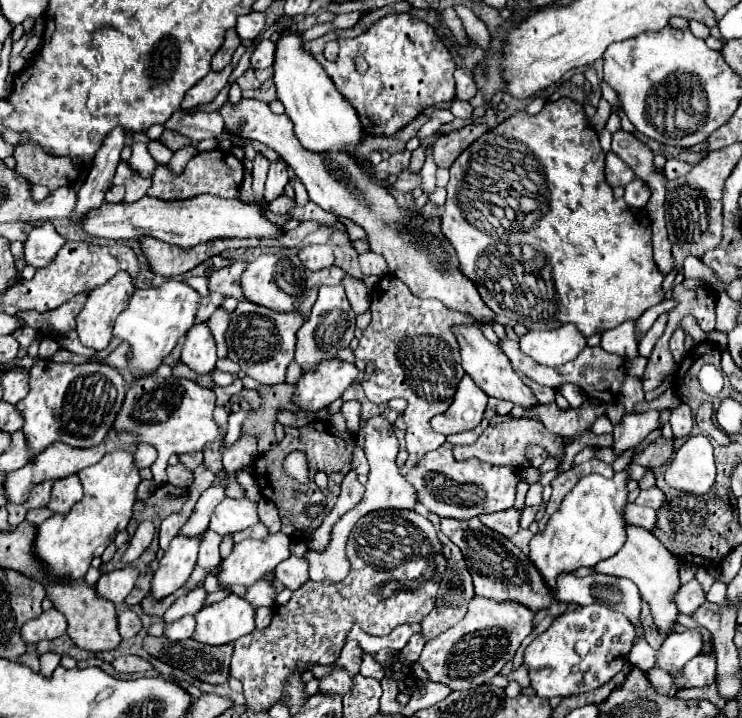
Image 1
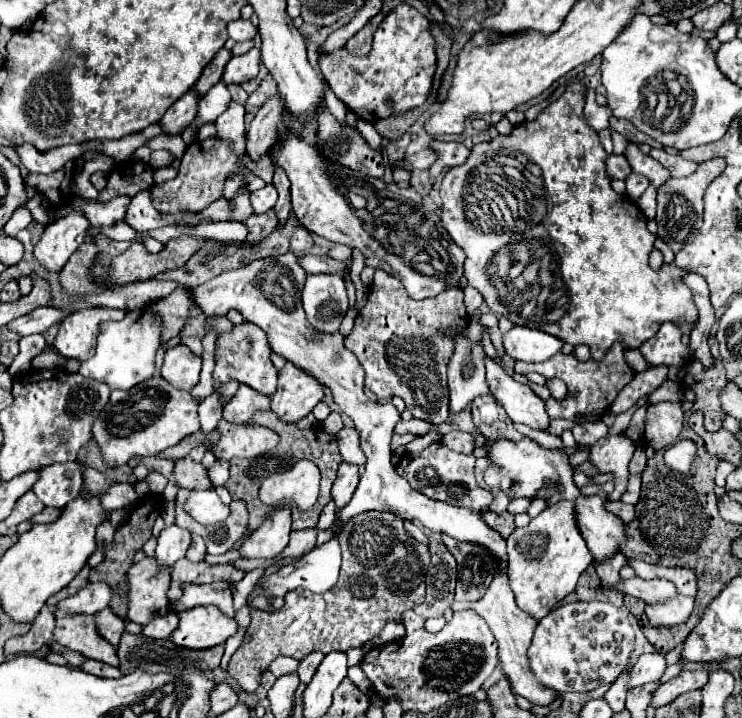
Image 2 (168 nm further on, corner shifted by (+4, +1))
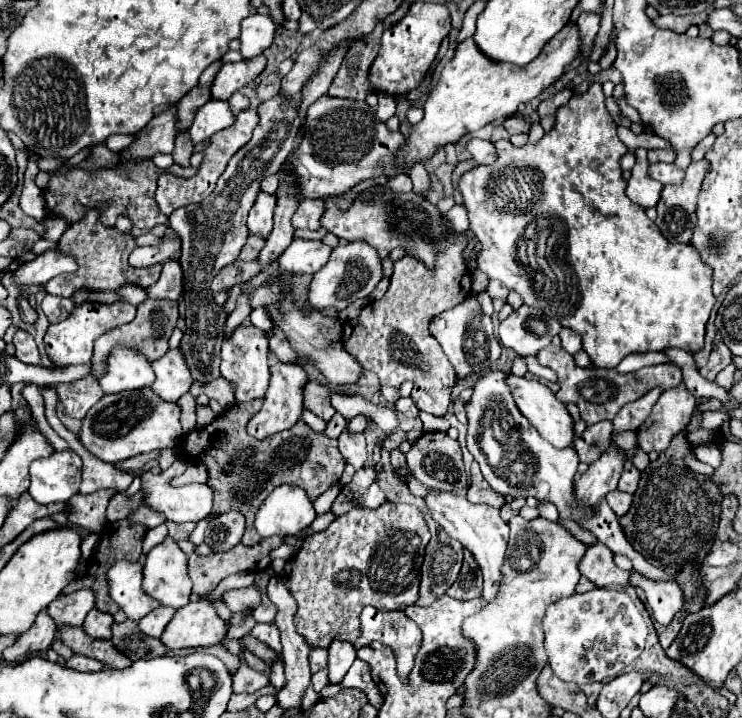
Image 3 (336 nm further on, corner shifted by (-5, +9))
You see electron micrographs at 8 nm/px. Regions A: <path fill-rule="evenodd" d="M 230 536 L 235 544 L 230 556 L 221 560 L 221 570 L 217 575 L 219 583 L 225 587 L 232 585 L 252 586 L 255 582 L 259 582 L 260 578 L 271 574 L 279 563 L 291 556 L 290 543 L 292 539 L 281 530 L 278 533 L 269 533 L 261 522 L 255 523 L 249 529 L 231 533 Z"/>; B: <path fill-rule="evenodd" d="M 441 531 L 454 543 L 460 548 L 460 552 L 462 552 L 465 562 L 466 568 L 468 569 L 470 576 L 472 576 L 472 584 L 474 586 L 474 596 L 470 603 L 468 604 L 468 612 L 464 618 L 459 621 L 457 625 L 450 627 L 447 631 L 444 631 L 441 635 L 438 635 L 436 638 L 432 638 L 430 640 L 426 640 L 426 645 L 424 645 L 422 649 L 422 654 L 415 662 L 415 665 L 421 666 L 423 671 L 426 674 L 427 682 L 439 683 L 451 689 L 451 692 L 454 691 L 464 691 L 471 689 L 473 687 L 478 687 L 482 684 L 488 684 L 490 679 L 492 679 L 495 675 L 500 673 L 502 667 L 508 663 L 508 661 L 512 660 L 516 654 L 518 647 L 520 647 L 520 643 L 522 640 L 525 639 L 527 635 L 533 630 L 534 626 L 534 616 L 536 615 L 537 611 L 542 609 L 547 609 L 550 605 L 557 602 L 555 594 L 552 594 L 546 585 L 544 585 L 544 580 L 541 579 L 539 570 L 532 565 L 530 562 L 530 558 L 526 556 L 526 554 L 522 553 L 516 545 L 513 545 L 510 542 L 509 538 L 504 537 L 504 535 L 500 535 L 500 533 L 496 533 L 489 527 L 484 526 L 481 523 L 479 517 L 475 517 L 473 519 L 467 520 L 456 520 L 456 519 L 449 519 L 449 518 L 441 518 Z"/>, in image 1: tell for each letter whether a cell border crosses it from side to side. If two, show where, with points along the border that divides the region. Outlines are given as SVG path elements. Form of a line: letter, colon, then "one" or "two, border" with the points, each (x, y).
A: two, border (269, 533), (261, 539), (244, 539), (235, 544)
B: two, border (475, 597), (482, 596), (496, 601), (516, 600), (535, 612)

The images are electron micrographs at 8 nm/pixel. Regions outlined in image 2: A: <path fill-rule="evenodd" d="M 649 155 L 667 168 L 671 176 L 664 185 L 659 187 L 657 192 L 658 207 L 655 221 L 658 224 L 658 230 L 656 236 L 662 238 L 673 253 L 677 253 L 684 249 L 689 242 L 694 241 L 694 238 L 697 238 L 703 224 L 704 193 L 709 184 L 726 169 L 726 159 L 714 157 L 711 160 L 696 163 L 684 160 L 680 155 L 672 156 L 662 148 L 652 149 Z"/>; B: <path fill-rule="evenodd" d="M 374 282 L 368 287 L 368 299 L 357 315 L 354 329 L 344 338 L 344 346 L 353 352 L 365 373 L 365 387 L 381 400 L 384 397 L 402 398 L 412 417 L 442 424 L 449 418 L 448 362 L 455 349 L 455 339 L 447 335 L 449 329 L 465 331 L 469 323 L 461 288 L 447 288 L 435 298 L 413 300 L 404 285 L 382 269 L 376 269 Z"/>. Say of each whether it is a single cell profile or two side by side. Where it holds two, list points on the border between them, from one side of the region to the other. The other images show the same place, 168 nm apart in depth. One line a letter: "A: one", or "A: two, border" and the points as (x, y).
A: two, border (699, 163), (691, 173), (684, 176), (671, 177)
B: one

